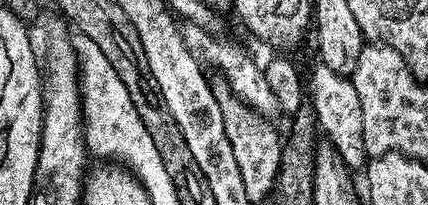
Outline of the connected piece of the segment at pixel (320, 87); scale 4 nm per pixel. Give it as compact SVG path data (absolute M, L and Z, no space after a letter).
M322 64L316 65L316 70L309 74L309 106L315 116L318 129L327 136L326 141L334 147L341 156L348 171L362 171L369 157L365 150L364 129L360 97L350 77L337 74Z

